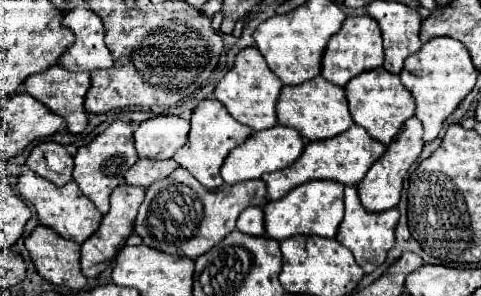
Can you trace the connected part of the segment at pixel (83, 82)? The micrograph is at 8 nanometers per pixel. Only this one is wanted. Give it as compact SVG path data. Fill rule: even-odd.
M53 65L47 71L41 71L29 79L25 79L23 85L25 85L27 95L35 97L45 107L49 107L53 113L61 115L71 133L81 133L85 129L87 113L83 107L83 99L89 89L89 73L71 73L71 71L65 71L61 65Z

